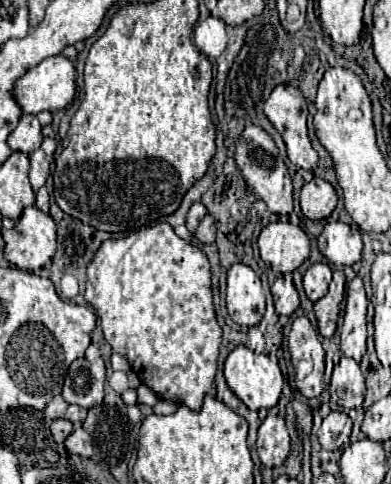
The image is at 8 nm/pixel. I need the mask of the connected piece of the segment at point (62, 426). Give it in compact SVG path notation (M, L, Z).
M66 418L54 420L52 426L50 426L50 432L52 432L52 436L54 436L54 440L58 446L58 454L60 454L60 457L66 457L67 450L64 446L64 441L66 440L66 436L72 432L72 422L66 420Z

